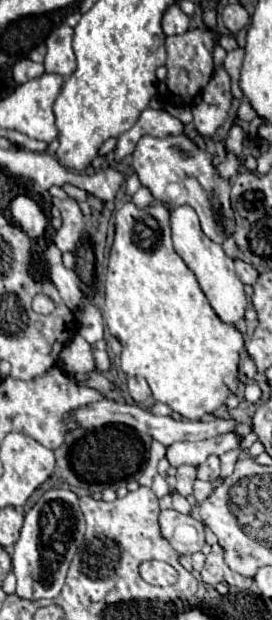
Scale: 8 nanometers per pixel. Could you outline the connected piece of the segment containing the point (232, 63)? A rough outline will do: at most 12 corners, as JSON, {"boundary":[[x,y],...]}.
{"boundary":[[235,48],[223,62],[233,80],[233,96],[243,98],[237,86],[243,48]]}

